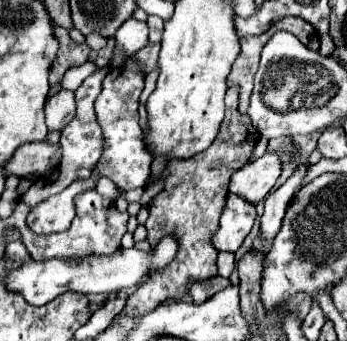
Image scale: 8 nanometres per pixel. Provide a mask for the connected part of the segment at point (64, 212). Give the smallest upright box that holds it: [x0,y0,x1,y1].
[28,179,96,235]

